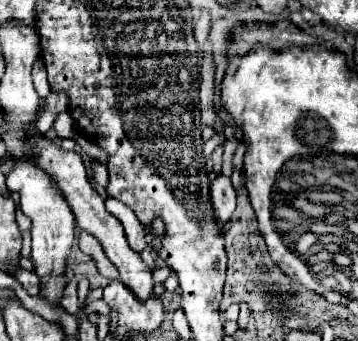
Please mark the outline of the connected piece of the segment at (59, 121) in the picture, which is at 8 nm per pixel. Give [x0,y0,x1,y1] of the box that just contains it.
[52,111,76,139]

